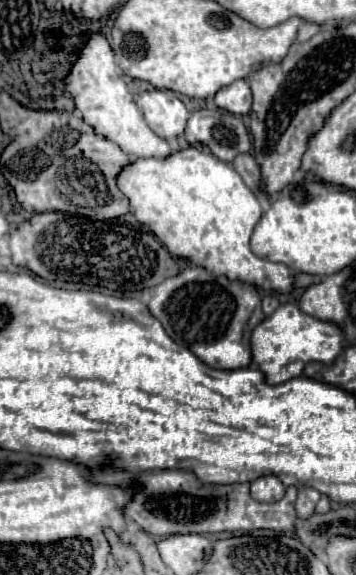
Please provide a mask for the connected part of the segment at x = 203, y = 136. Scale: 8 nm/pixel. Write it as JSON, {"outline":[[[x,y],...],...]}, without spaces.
{"outline":[[[198,110],[186,126],[190,146],[202,144],[224,162],[234,162],[238,154],[248,154],[252,138],[242,120],[226,110]]]}

